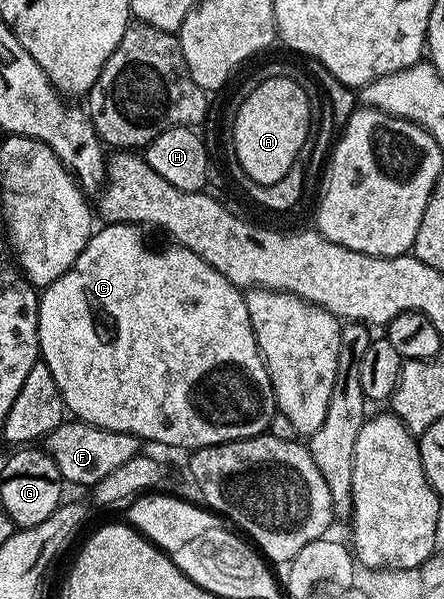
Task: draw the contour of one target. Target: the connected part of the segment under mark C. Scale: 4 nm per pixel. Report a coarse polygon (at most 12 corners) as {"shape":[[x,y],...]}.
{"shape":[[104,224],[43,287],[73,419],[145,443],[277,411],[241,287]]}

